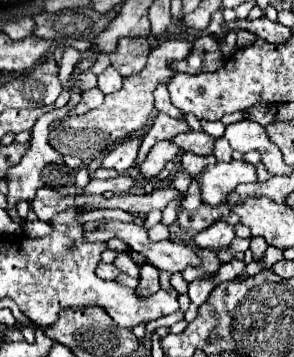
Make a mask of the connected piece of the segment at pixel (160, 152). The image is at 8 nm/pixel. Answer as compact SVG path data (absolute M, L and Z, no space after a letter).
M172 140L156 142L154 148L150 150L148 158L146 158L144 164L140 166L144 178L152 178L152 176L156 176L156 174L164 168L164 164L166 164L168 160L174 160L174 158L178 156L178 152L180 152L180 148L176 148L176 144L174 144Z

